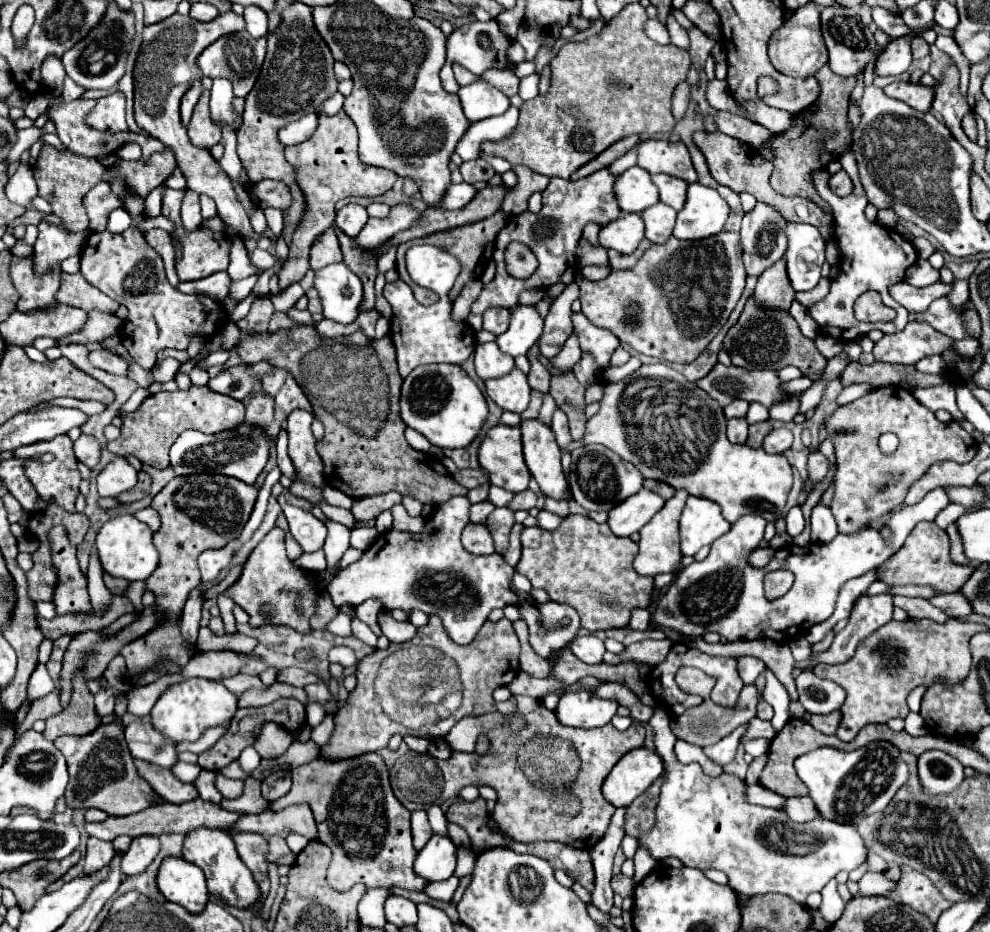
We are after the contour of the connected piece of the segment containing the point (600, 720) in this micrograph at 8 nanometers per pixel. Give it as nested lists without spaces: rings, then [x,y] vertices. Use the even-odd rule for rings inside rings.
[[[587,692],[577,694],[563,694],[559,706],[555,710],[557,718],[565,726],[573,728],[599,728],[611,722],[617,712],[615,700],[595,698]]]

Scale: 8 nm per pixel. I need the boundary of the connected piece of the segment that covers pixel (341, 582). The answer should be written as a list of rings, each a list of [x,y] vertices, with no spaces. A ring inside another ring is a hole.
[[[455,496],[441,506],[435,506],[433,514],[425,520],[425,530],[421,534],[397,530],[380,534],[357,562],[349,564],[331,580],[327,592],[335,606],[359,606],[369,598],[379,598],[385,610],[401,608],[409,612],[411,608],[419,608],[425,614],[437,614],[457,644],[469,644],[493,608],[517,604],[521,608],[521,618],[529,626],[533,650],[539,656],[549,658],[551,650],[559,650],[575,638],[579,628],[577,612],[567,604],[539,604],[531,594],[517,592],[511,582],[515,570],[501,554],[477,556],[467,552],[461,544],[461,532],[471,522],[469,508],[471,502],[467,496]],[[565,620],[569,620],[569,624],[563,624]]]

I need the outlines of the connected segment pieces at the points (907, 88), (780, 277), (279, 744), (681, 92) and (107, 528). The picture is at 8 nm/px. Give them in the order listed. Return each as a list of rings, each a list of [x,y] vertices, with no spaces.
[[[895,82],[883,88],[883,92],[895,100],[909,104],[919,112],[929,112],[933,102],[933,88],[923,84],[909,84],[909,82]]]
[[[785,256],[781,262],[775,262],[771,270],[765,270],[755,288],[755,300],[765,308],[789,308],[795,290],[791,290],[791,280],[787,278],[787,260]]]
[[[265,722],[259,730],[259,736],[255,738],[253,748],[261,758],[279,758],[291,746],[291,742],[293,738],[279,724]]]
[[[683,80],[673,94],[673,118],[679,122],[683,118],[683,114],[687,112],[687,102],[691,96],[691,86],[687,86],[687,80]]]
[[[115,516],[107,520],[97,534],[95,548],[103,570],[115,578],[125,578],[129,582],[149,578],[159,564],[159,552],[153,546],[153,530],[147,524],[139,522],[135,516]]]

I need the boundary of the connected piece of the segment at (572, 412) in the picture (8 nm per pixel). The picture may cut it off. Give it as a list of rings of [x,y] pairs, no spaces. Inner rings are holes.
[[[575,374],[551,378],[551,392],[557,404],[569,404],[569,428],[573,440],[581,440],[585,434],[585,388],[577,382]]]

